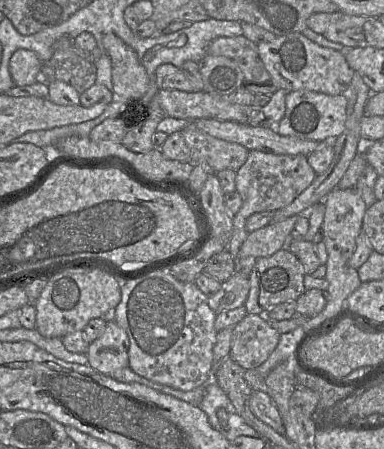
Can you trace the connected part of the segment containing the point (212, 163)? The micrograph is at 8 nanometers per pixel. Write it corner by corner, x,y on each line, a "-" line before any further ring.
188,123
181,133
190,149
193,167
206,163
213,173
226,169
236,172
247,160
249,150
246,147
213,137
192,123

